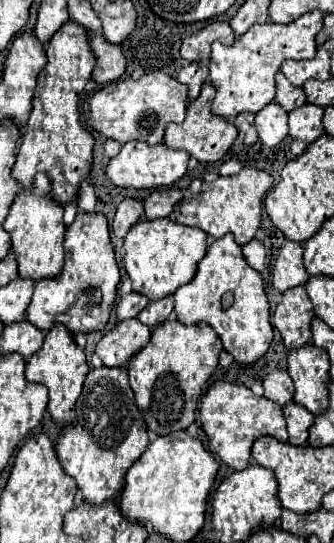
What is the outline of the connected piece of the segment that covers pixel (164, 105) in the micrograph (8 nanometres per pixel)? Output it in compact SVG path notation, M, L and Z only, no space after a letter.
M155 70L139 80L125 78L103 86L89 98L89 126L107 138L121 144L129 140L143 140L149 144L163 142L163 134L169 122L181 122L185 118L187 106L187 86L171 78L169 74Z

